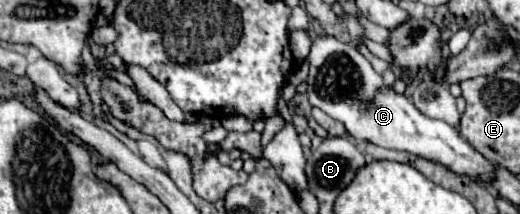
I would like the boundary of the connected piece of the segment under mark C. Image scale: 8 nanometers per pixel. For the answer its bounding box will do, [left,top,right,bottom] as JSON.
[307,36,497,184]

